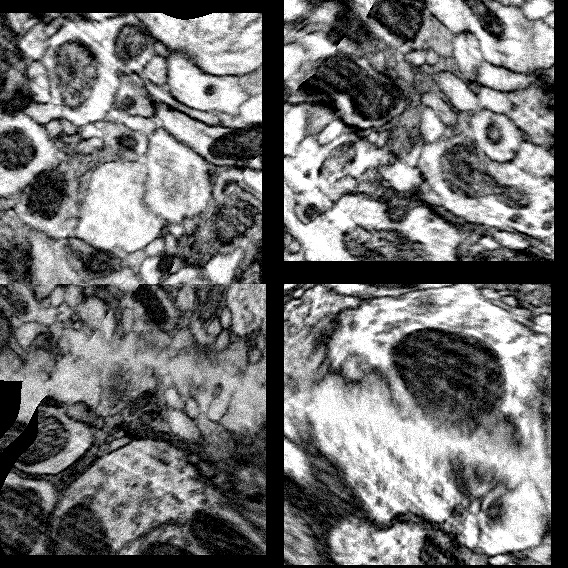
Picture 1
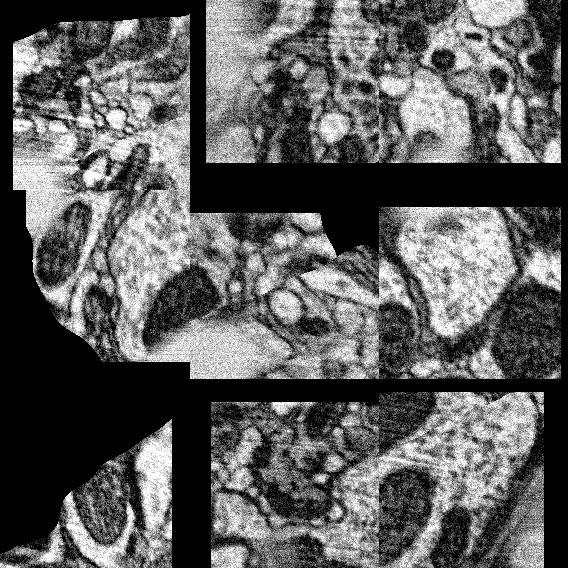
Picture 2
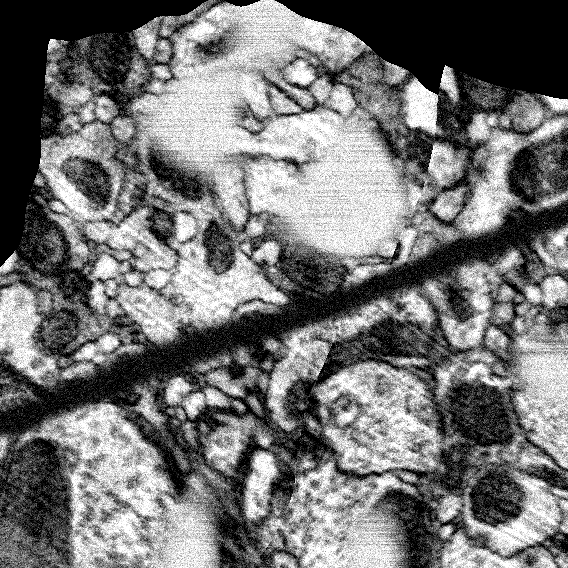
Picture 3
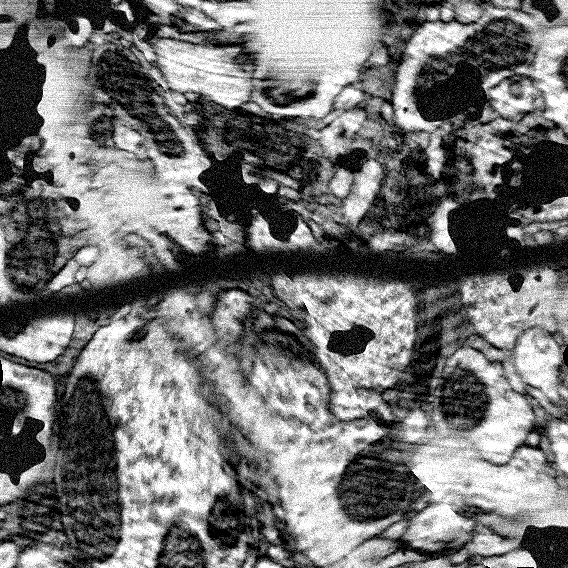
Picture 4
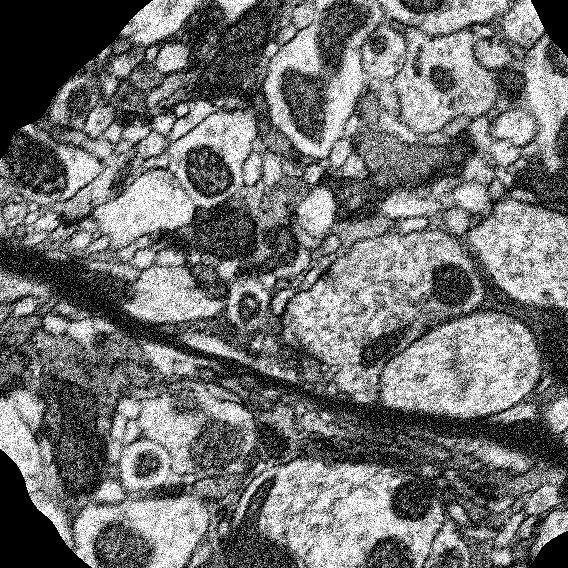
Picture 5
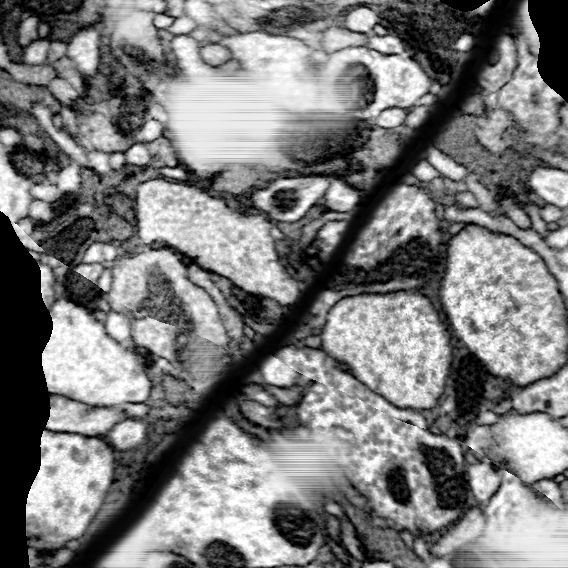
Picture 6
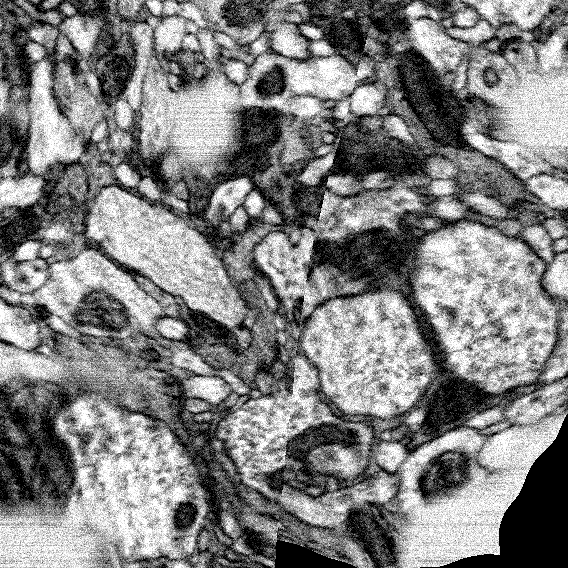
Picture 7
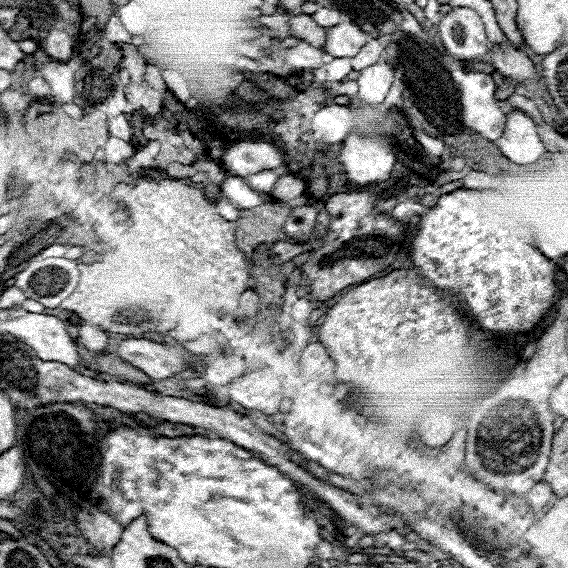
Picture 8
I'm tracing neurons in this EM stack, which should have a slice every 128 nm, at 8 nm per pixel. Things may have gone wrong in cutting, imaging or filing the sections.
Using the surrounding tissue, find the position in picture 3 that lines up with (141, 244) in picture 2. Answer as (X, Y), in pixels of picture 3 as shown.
(320, 562)

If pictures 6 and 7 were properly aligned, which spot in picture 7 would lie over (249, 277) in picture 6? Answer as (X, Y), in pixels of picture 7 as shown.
(193, 292)

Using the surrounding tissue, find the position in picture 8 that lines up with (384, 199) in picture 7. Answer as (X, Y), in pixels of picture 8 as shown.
(404, 197)

